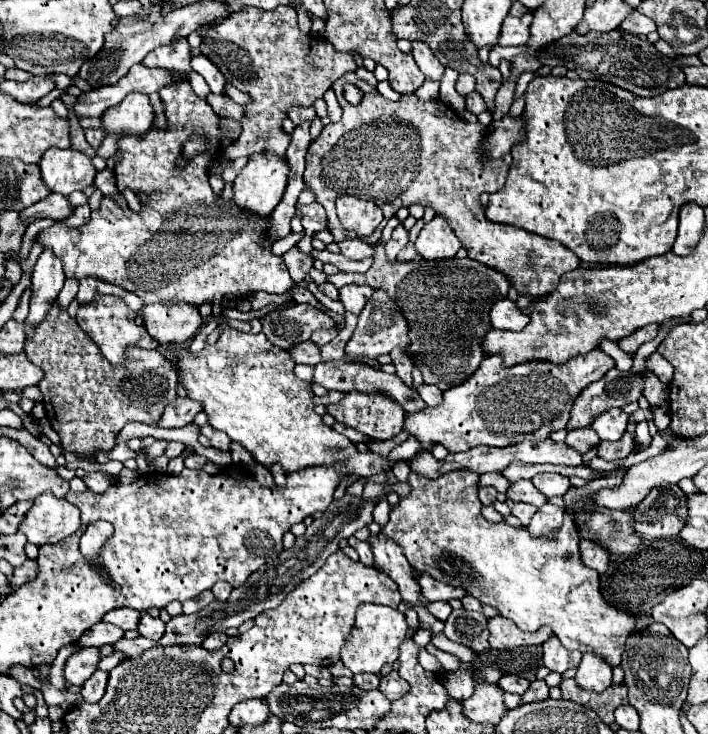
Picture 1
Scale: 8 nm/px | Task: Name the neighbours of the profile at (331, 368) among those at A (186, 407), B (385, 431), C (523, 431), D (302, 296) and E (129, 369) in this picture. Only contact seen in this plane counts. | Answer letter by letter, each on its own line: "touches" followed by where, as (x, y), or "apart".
A: apart
B: touches (379, 394)
C: touches (416, 412)
D: apart
E: apart

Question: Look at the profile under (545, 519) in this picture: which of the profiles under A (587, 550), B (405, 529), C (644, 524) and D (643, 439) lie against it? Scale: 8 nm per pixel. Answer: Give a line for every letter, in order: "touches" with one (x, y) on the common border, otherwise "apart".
A: apart
B: touches (546, 536)
C: apart
D: apart

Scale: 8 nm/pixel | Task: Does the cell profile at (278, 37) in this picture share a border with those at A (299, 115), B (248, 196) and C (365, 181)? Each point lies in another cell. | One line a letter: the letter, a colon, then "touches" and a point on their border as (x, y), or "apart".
A: touches (297, 105)
B: touches (266, 153)
C: touches (341, 76)

